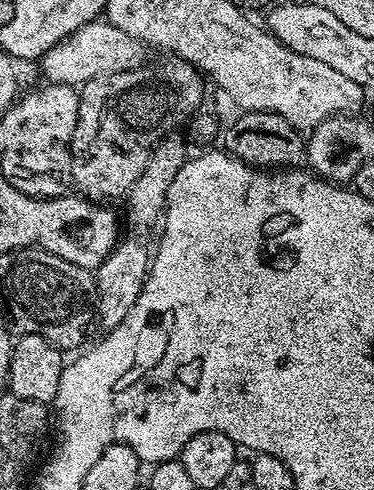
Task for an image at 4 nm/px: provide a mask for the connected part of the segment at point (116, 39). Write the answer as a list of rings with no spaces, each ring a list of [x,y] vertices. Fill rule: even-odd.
[[[96,20],[82,25],[70,37],[47,50],[39,60],[39,65],[48,83],[65,83],[67,86],[78,87],[99,75],[132,70],[142,65],[146,61],[145,52],[144,43],[135,37],[106,20]]]

